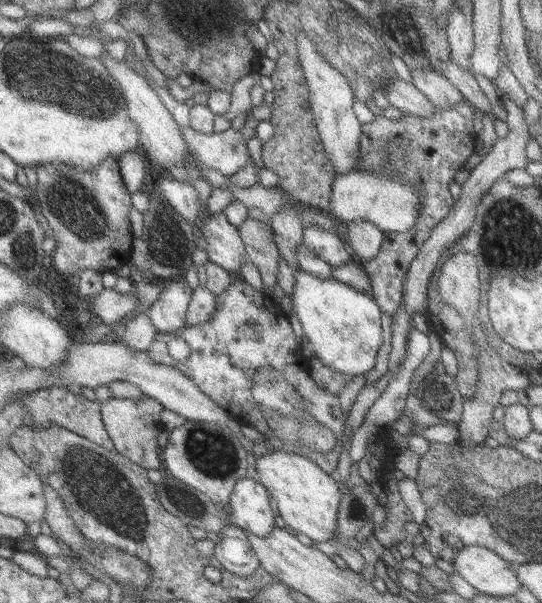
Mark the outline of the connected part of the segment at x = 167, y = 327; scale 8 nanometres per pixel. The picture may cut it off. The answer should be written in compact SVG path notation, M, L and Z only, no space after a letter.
M183 280L166 282L157 299L145 308L147 318L157 333L169 334L187 328L185 311L191 291Z

